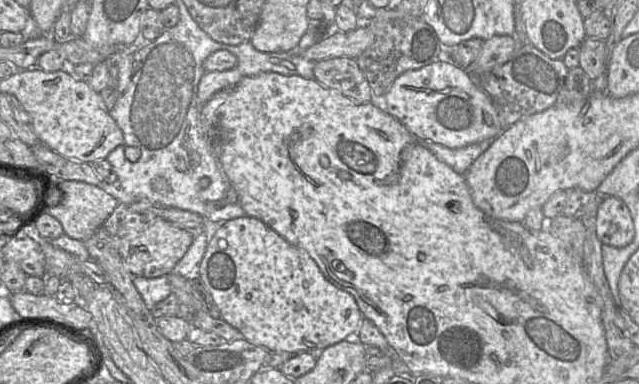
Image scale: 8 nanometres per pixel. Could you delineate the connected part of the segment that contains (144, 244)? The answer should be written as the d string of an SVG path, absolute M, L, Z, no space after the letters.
M119 203L95 233L118 250L125 268L132 274L156 278L170 274L191 246L195 234L178 228L153 213L134 212L129 205Z

